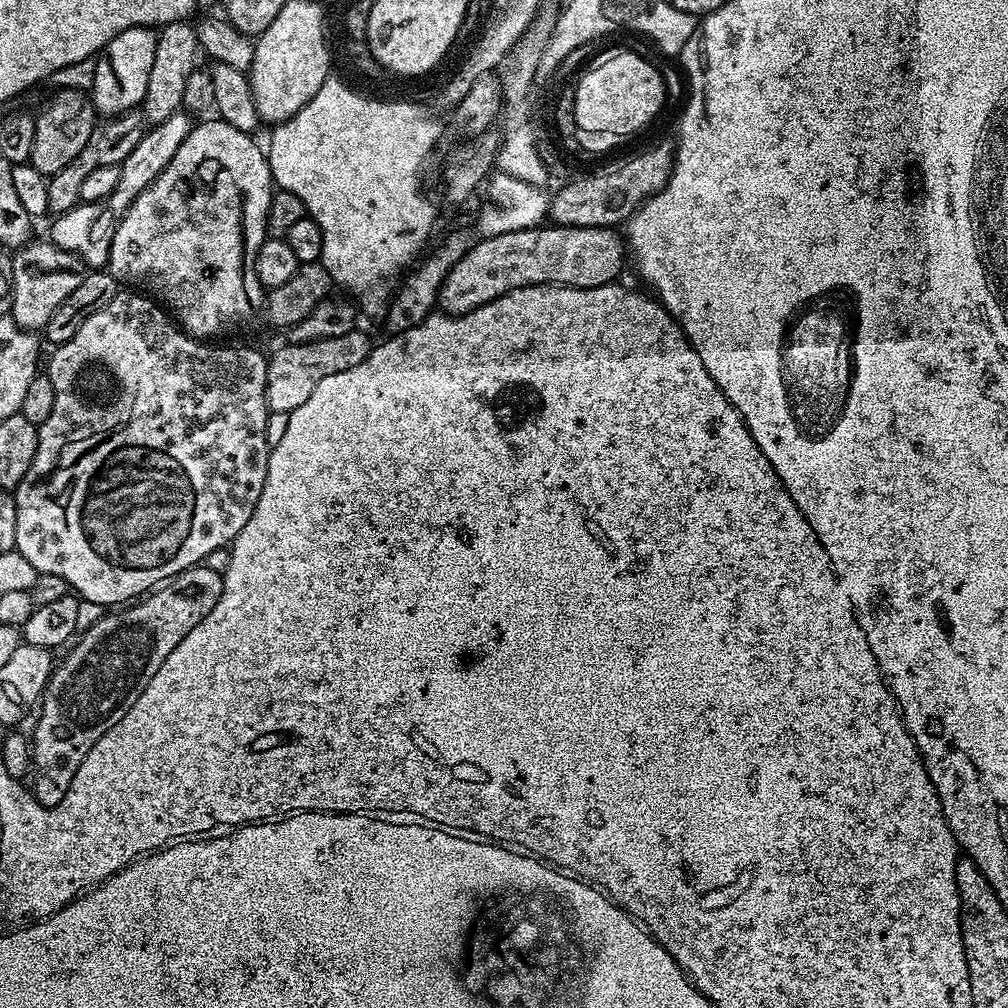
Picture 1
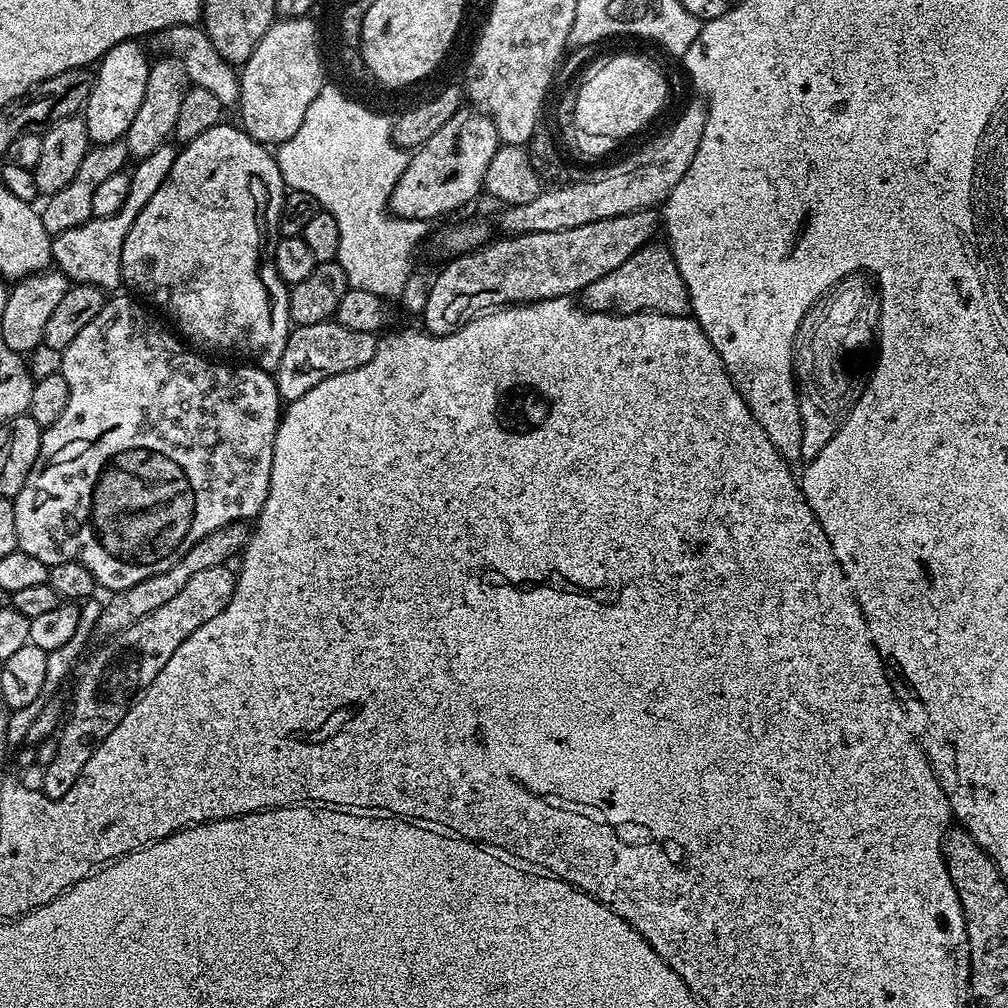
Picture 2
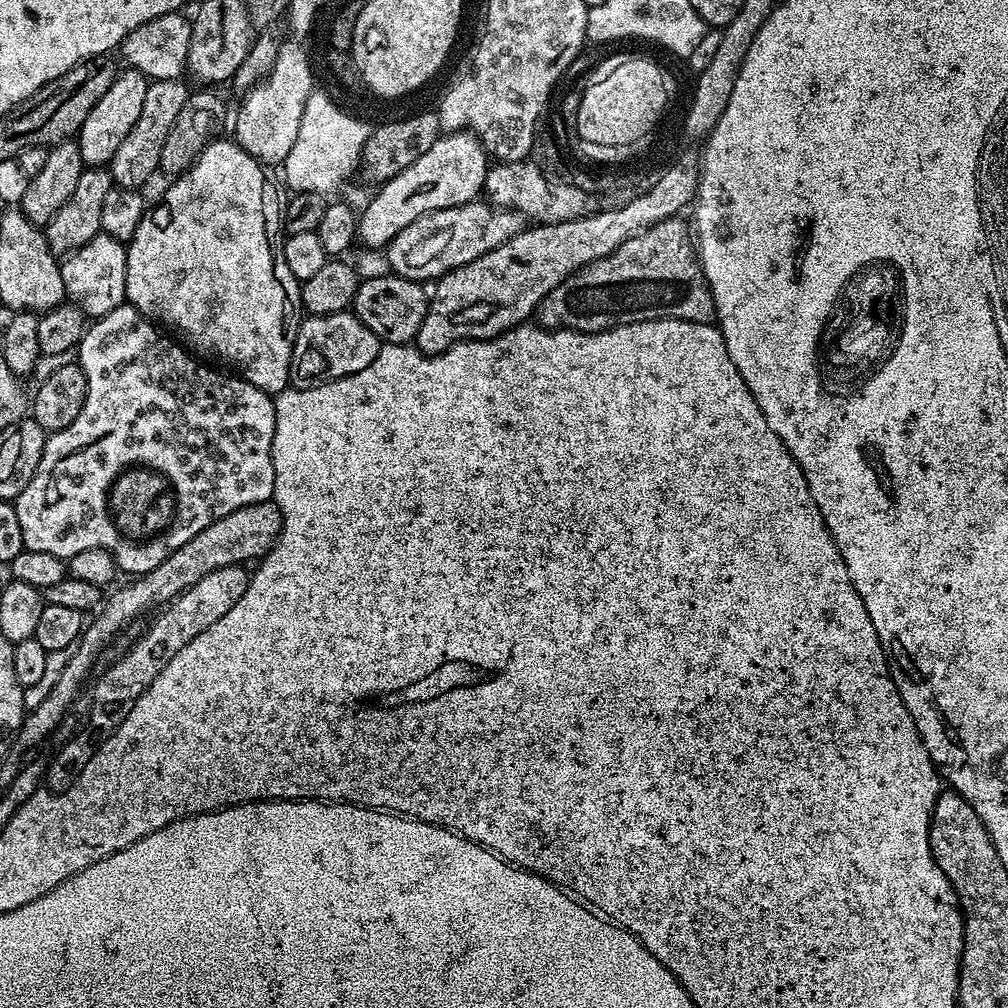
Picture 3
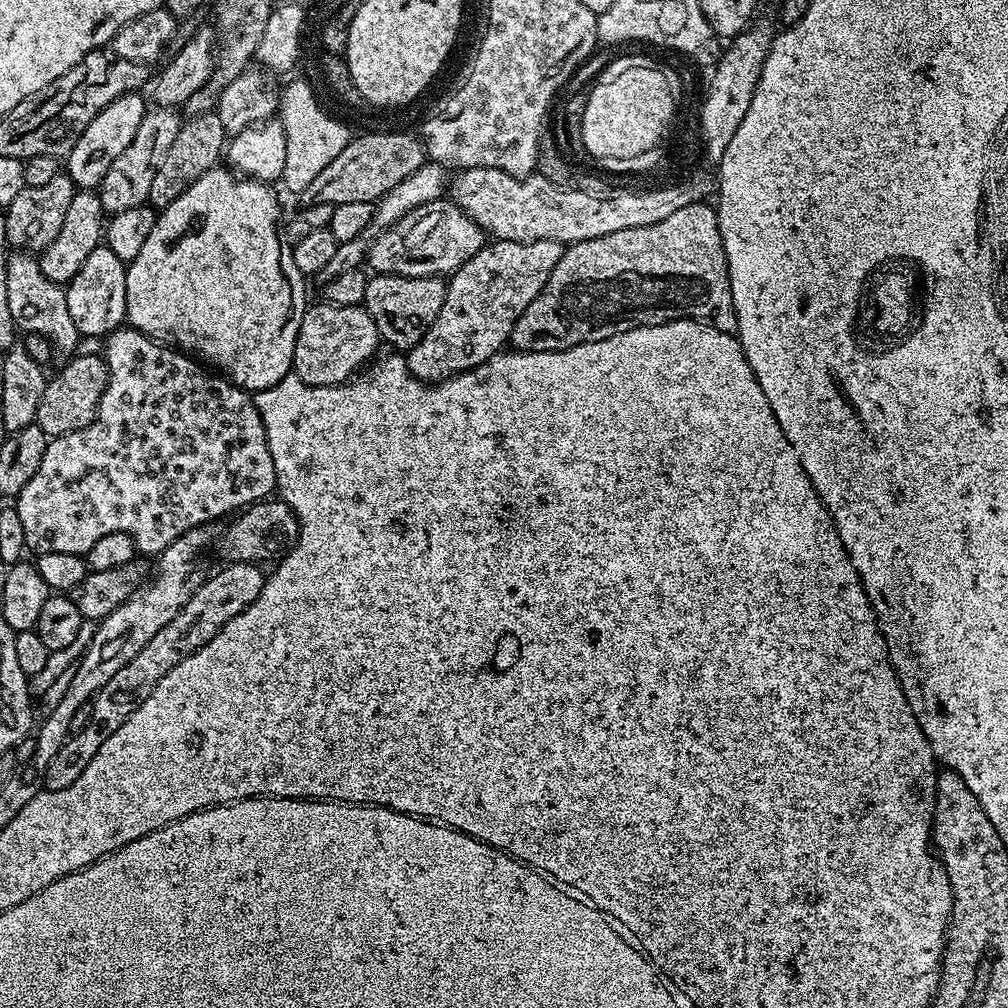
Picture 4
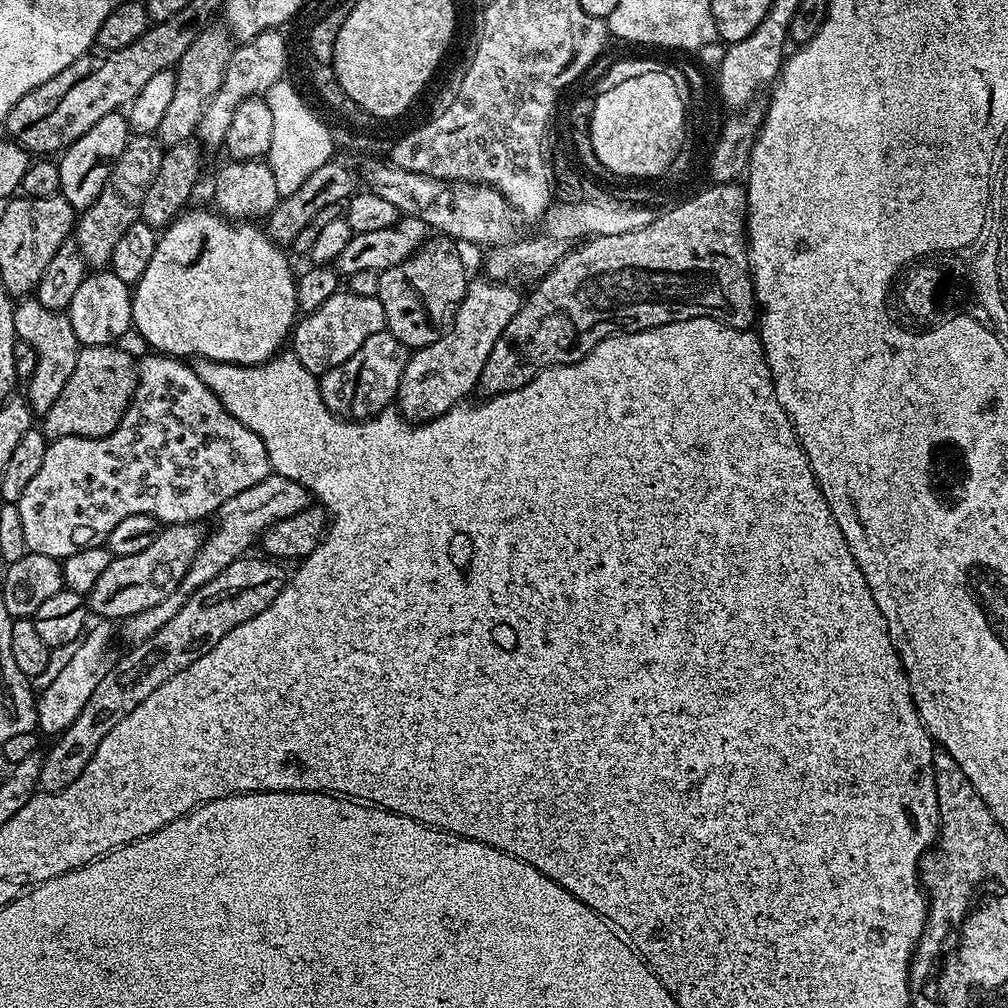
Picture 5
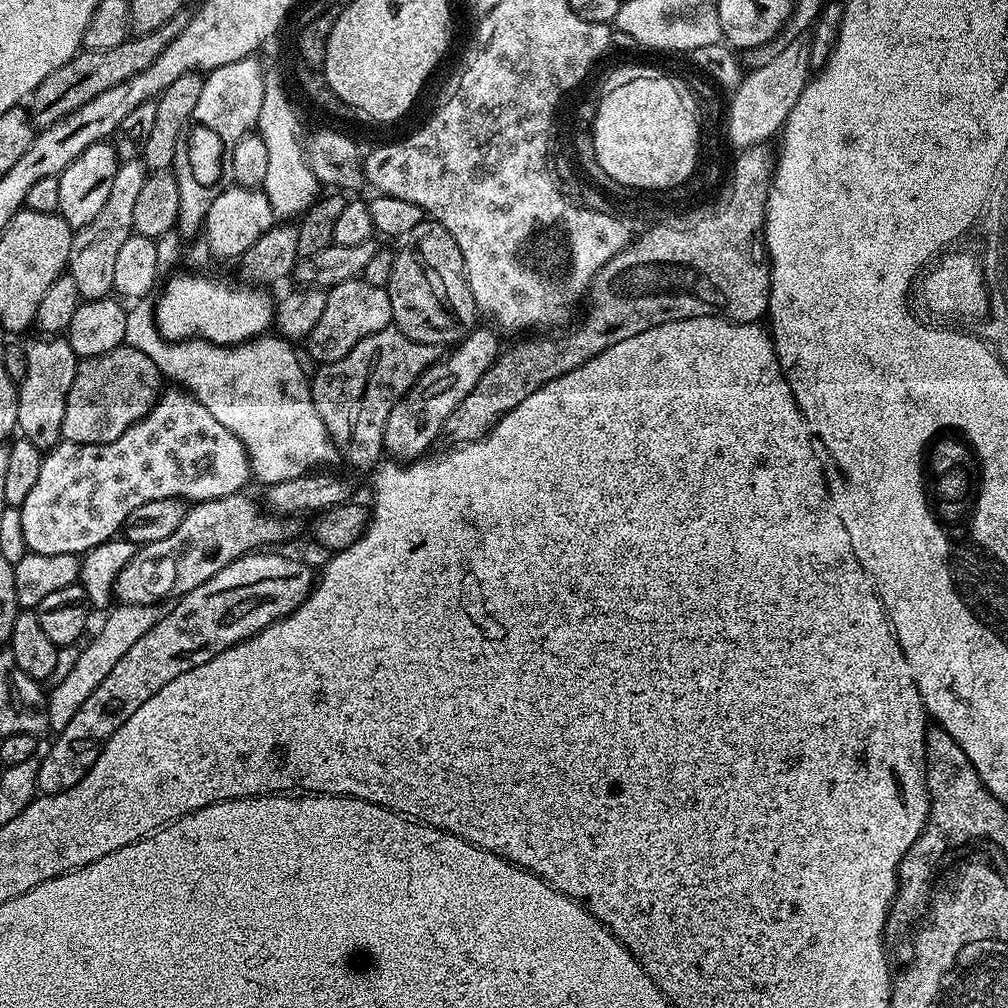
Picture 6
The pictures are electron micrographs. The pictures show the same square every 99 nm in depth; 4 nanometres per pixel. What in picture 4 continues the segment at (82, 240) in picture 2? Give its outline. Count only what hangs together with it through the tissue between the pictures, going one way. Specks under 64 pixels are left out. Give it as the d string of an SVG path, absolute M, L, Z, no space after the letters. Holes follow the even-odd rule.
M108 247L96 248L86 262L82 263L82 268L66 284L66 306L70 306L70 318L74 318L74 326L80 332L81 337L107 337L108 333L121 327L126 320L126 264L120 261L118 255Z

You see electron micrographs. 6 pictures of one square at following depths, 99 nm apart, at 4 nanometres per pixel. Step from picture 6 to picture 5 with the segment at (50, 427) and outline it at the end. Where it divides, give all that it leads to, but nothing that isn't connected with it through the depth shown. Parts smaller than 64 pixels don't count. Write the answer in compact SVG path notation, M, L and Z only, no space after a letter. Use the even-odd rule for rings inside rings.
M35 298L21 299L15 305L14 330L16 339L30 342L38 354L38 366L34 366L34 374L26 382L26 395L33 413L43 414L50 410L50 406L54 406L58 394L62 394L66 387L66 381L74 371L74 362L78 362L82 345L64 312L47 309Z

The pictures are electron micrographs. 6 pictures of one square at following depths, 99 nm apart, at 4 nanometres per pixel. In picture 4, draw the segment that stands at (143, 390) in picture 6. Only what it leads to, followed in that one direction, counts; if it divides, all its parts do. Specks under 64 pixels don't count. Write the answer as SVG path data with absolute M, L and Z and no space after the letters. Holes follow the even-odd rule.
M96 354L96 356L80 355L73 355L69 359L73 359L69 364L64 364L56 373L51 373L46 390L42 390L42 402L38 405L36 425L50 438L64 436L67 432L74 430L82 430L86 426L90 426L90 422L96 419L96 411L102 402L102 394L106 390L106 382L108 381L108 364L100 354Z

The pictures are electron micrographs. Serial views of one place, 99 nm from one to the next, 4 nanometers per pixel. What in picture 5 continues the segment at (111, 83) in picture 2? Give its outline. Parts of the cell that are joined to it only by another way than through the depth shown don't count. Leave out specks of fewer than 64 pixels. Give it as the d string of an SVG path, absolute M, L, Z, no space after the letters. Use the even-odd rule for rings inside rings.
M117 110L106 114L106 118L98 118L98 122L94 122L94 126L90 126L90 130L82 134L82 138L63 149L58 160L61 172L59 195L64 196L74 209L89 208L98 198L98 194L102 194L102 186L106 186L118 158L122 158L122 150L126 150L129 139L128 118L123 111Z

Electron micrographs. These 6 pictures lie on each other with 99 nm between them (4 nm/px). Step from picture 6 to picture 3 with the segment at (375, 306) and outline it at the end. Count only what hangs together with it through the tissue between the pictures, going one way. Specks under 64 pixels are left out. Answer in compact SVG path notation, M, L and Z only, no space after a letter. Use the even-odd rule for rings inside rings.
M351 310L325 316L309 315L301 319L300 329L294 338L292 365L288 371L291 387L313 388L358 374L358 370L366 370L366 366L378 358L381 347L381 340Z

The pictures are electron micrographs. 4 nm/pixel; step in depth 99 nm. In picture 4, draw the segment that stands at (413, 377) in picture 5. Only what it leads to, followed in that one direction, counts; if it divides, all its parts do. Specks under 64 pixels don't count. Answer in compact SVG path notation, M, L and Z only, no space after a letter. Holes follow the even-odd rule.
M498 240L485 243L474 258L467 260L460 269L447 277L444 289L442 310L438 310L438 318L422 334L422 338L407 349L406 359L410 374L419 380L435 382L449 380L460 372L477 368L482 362L496 355L511 341L514 322L522 318L522 310L538 298L542 286L546 286L546 278L558 266L558 258L562 258L565 245L559 240Z

